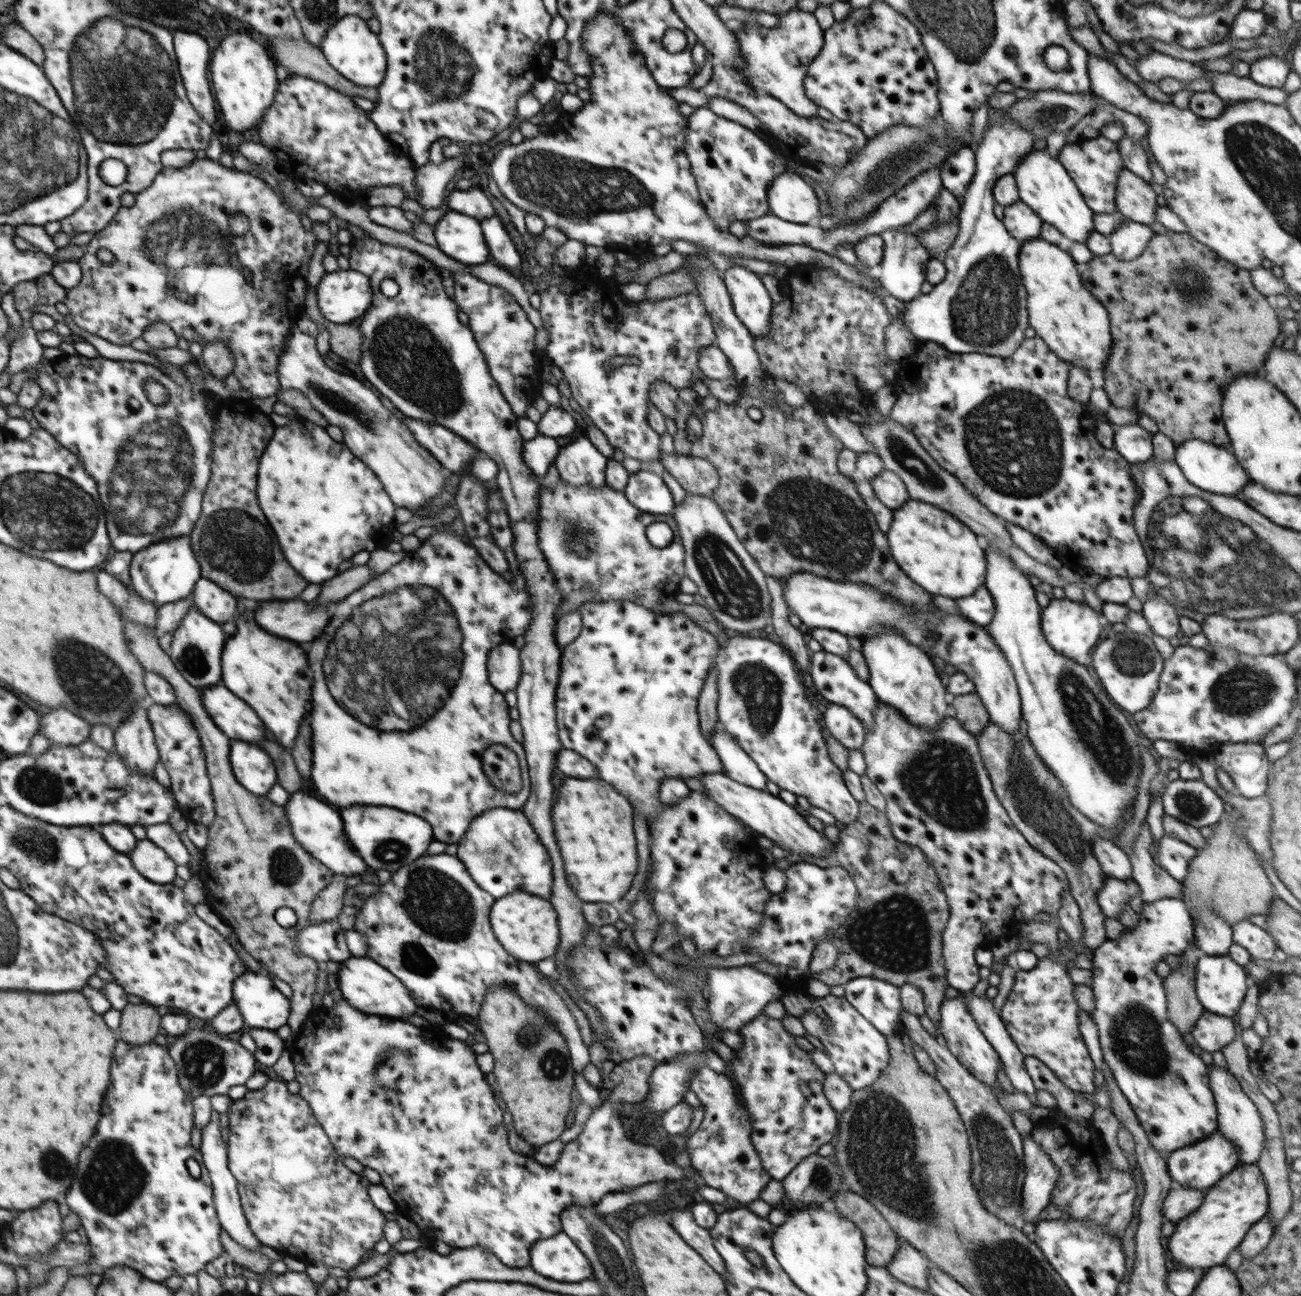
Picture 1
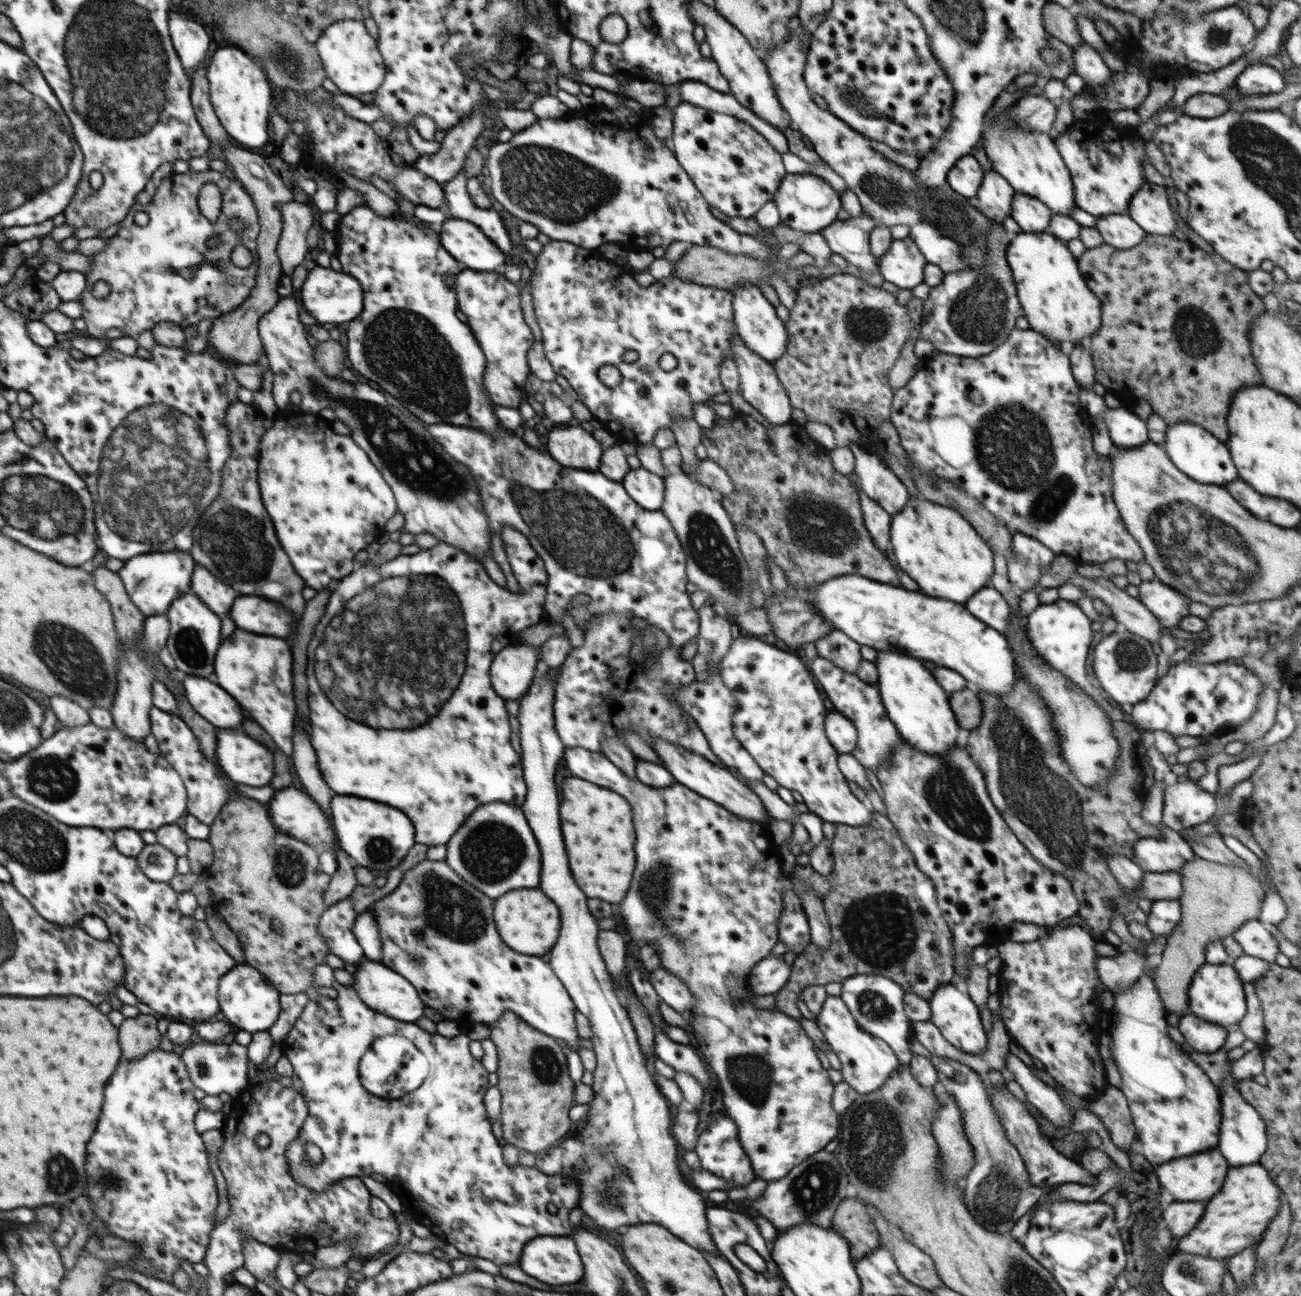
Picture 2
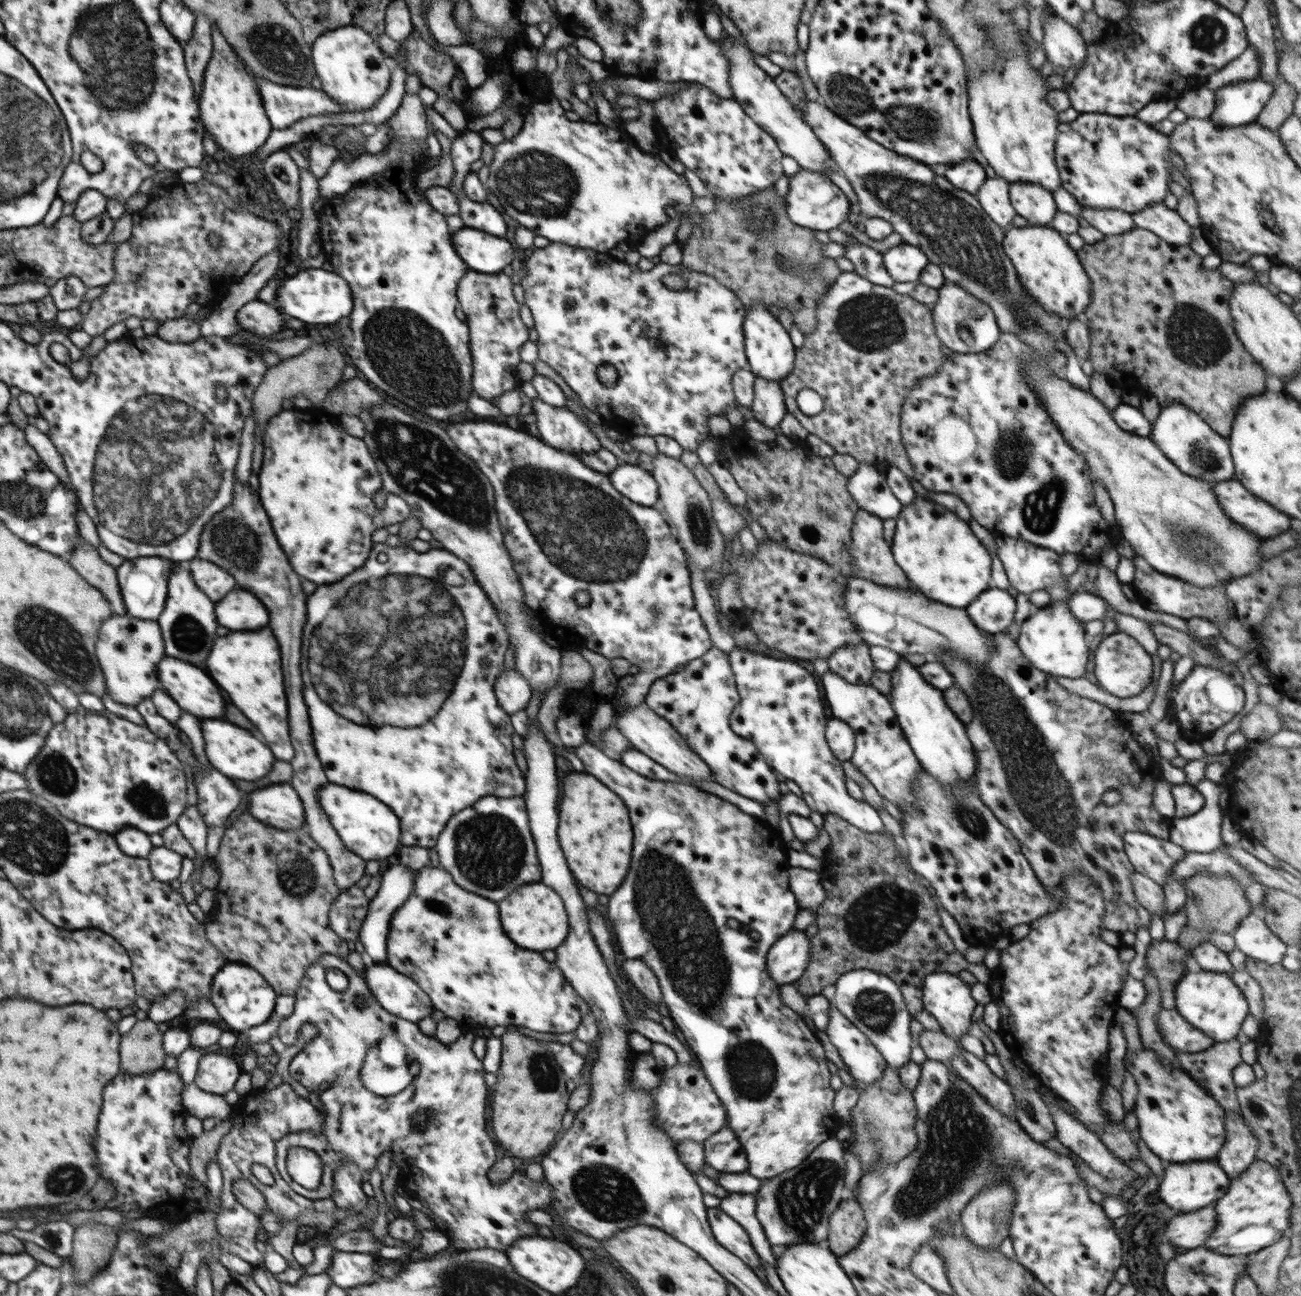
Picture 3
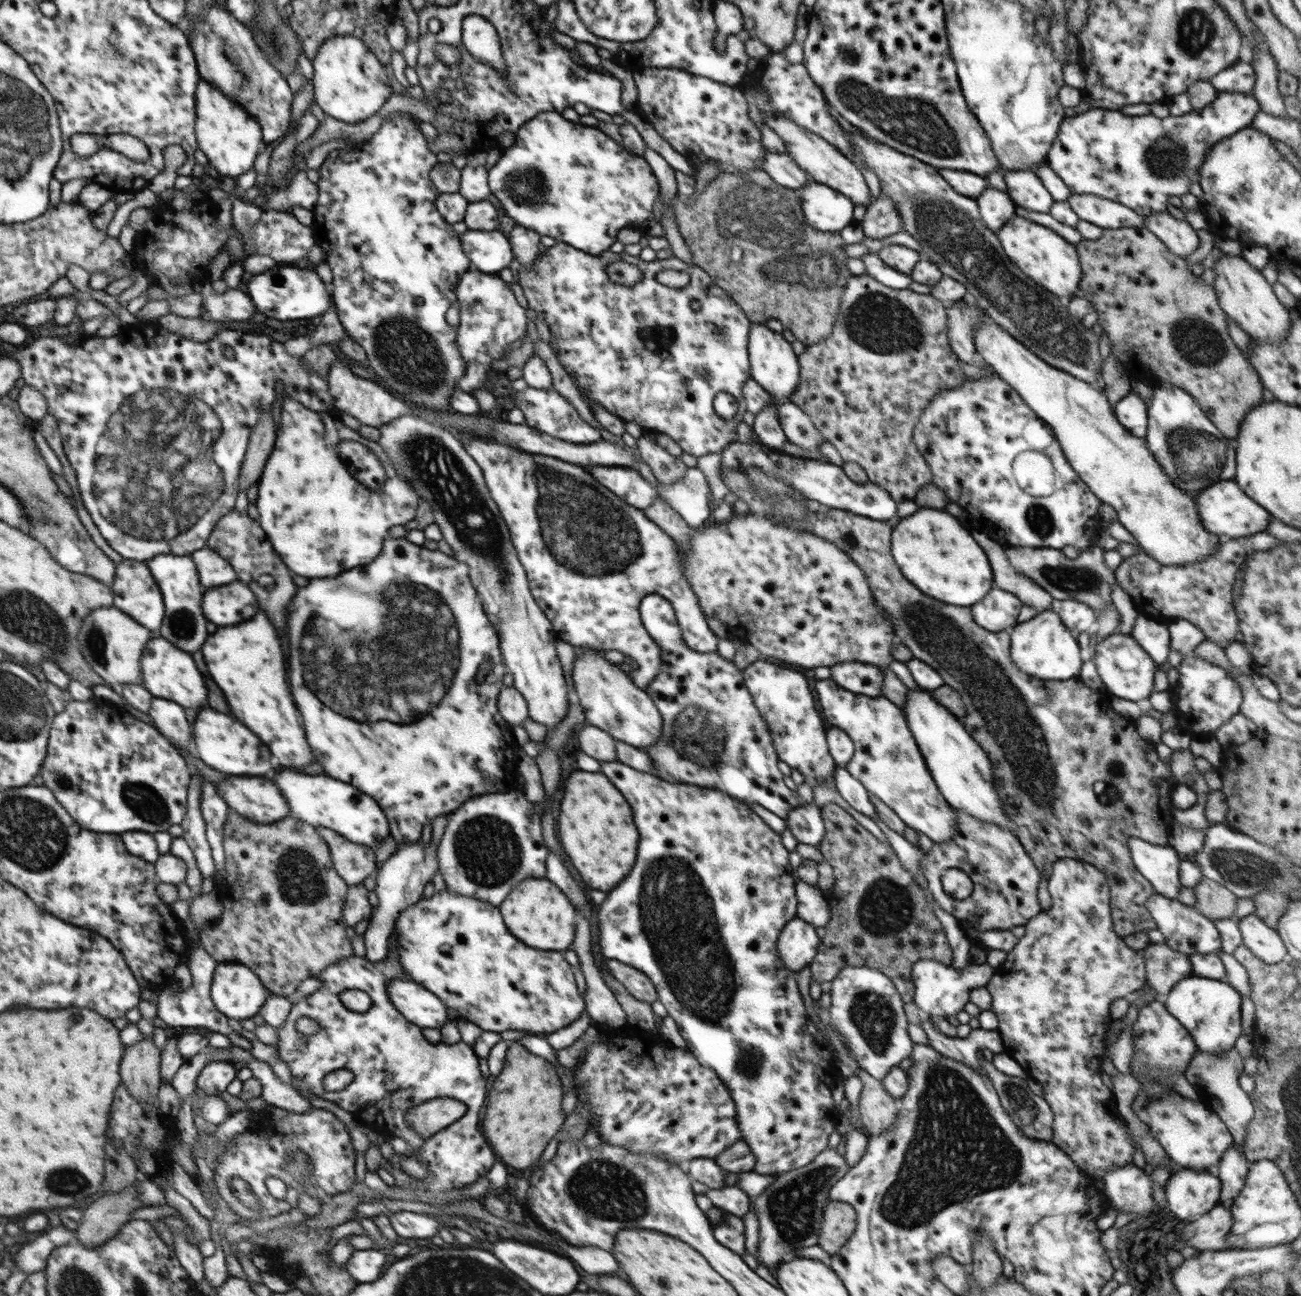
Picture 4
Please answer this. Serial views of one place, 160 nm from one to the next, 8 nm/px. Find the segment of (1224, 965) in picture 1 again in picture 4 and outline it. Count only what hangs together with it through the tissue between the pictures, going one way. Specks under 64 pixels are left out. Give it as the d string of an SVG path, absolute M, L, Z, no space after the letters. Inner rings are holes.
M1190 977L1177 982L1163 999L1167 1012L1178 1019L1186 1032L1192 1036L1198 1052L1221 1055L1235 1046L1243 1034L1241 1022L1242 997L1240 993L1224 980Z

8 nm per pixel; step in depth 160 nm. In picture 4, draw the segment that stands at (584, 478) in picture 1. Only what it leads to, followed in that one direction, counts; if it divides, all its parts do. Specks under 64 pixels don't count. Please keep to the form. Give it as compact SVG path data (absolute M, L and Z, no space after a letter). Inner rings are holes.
M528 386L526 389L516 393L513 406L522 410L527 425L555 439L560 439L567 443L587 445L600 441L602 438L601 432L598 432L597 428L594 428L578 414L577 408L573 403L558 394L552 387L542 390Z

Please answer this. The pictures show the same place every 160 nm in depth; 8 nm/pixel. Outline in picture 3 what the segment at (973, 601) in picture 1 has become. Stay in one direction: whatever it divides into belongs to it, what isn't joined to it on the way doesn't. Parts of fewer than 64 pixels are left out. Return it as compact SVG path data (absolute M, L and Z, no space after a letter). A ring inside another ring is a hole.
M992 588L982 592L973 603L964 608L972 622L987 634L1006 631L1014 620L1016 600L1007 590Z

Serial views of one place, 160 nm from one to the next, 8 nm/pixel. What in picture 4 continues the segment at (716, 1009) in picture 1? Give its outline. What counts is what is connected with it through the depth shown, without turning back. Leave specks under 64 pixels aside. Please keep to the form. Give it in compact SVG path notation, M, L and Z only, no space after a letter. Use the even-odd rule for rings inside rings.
M795 916L781 930L777 940L777 951L786 968L798 973L811 964L820 941L816 927Z

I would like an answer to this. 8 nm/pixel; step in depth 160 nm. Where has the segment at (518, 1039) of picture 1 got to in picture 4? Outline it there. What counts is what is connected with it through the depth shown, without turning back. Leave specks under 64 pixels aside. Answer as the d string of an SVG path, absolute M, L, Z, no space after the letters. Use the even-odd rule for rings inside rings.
M516 1041L509 1045L504 1068L495 1076L492 1089L488 1092L486 1116L482 1120L484 1136L494 1146L500 1160L517 1169L528 1170L536 1164L542 1156L540 1152L564 1124L564 1094L562 1082L551 1063L532 1054Z

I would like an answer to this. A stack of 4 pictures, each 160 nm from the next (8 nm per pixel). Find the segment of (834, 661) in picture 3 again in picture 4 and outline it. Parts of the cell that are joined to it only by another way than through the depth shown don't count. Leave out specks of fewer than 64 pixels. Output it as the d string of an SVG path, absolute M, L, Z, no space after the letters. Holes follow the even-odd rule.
M840 662L830 667L831 679L842 688L869 697L883 696L882 672L872 664L862 662Z

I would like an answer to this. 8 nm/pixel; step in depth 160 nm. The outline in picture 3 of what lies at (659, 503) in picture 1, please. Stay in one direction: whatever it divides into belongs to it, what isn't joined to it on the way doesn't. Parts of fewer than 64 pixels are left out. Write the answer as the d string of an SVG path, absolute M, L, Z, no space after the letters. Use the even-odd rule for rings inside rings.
M625 464L608 474L614 488L636 504L654 507L659 500L656 479L637 465Z

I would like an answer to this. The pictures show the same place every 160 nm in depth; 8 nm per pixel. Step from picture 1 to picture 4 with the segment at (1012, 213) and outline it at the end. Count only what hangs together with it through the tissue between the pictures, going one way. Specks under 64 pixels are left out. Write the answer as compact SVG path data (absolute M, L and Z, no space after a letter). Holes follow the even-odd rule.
M1008 170L1004 172L1004 181L1007 193L1017 206L1048 213L1055 203L1034 171Z

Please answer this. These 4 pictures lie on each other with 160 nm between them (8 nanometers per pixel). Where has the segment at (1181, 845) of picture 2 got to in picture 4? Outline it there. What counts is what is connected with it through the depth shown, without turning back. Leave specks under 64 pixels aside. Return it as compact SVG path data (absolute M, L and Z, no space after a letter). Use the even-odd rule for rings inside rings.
M1140 838L1128 842L1134 866L1154 887L1156 893L1178 899L1183 884L1179 879L1181 863L1177 850L1170 845L1153 845Z

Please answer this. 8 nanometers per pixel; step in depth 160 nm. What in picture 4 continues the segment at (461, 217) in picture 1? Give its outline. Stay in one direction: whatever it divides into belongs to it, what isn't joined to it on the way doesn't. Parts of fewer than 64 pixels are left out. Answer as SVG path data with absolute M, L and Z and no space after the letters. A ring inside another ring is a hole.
M468 229L460 235L461 245L472 267L486 274L497 274L515 262L507 236L496 231Z

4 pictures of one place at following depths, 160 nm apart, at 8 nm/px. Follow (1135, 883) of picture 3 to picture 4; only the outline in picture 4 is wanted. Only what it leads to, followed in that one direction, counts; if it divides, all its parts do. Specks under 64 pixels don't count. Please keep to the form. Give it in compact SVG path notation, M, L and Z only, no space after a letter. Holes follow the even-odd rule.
M1154 893L1146 904L1149 913L1157 924L1157 929L1164 935L1165 943L1174 950L1186 954L1210 954L1221 950L1222 937L1215 921L1208 920L1194 907L1184 905L1178 899L1169 899Z

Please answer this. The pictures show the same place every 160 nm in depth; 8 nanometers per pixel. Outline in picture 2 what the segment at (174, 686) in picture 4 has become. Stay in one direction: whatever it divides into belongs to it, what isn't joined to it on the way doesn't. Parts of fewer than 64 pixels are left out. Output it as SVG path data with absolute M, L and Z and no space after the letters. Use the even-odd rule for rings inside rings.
M186 675L182 682L186 698L191 707L217 728L238 728L242 726L244 714L238 702L224 692L210 678Z

